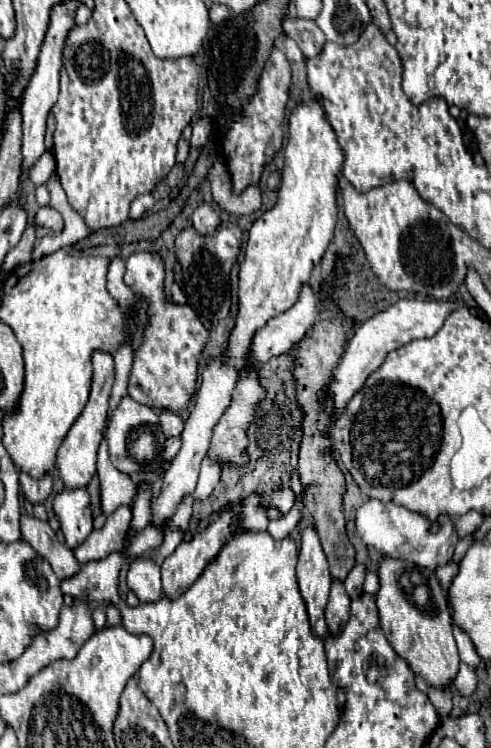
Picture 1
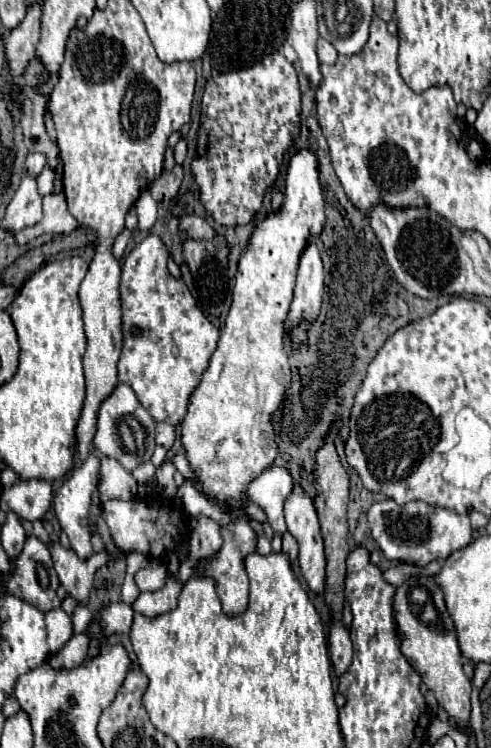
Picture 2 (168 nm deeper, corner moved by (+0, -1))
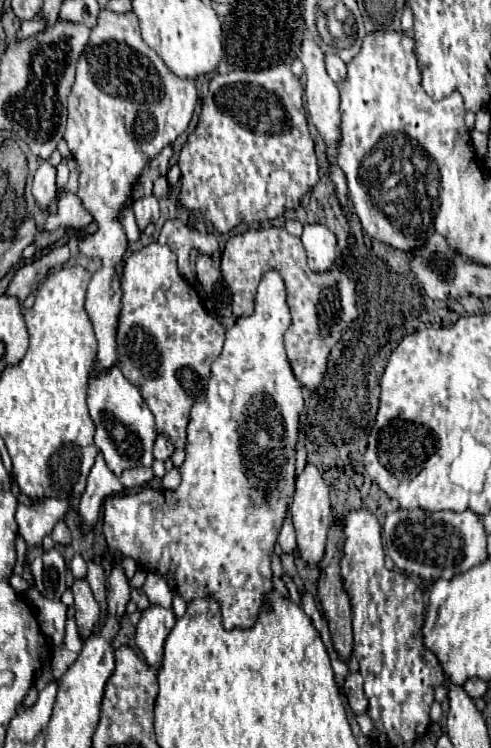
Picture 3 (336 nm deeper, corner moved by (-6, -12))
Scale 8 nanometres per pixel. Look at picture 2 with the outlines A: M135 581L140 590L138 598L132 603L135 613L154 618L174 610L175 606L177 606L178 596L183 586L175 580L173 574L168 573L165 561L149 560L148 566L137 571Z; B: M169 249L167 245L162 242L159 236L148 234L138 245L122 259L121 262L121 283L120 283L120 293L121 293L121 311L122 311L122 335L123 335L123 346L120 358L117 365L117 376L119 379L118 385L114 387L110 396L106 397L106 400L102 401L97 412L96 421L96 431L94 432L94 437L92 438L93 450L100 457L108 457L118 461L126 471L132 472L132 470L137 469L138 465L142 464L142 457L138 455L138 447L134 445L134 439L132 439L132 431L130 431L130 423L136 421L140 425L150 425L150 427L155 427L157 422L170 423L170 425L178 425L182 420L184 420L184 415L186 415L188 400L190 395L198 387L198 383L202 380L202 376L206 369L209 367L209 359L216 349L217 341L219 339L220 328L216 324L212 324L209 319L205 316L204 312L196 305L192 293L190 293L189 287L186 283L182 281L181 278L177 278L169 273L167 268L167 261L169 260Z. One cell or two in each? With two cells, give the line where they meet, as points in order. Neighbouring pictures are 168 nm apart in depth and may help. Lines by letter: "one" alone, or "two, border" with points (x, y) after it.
A: two, border (169, 574), (165, 579), (165, 583), (160, 588), (153, 591), (140, 592)
B: two, border (119, 382), (125, 382), (133, 390), (141, 406), (156, 422)

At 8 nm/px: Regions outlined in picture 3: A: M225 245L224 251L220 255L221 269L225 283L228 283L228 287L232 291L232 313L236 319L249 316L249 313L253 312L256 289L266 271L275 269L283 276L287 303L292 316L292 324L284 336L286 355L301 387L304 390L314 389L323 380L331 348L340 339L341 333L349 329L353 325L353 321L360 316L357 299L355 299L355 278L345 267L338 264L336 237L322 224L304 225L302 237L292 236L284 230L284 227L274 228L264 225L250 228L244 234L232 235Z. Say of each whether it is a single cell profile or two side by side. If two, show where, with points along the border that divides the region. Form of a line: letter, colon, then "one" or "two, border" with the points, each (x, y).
A: two, border (301, 237), (300, 240), (306, 254), (306, 262), (314, 271), (323, 273), (337, 264)

